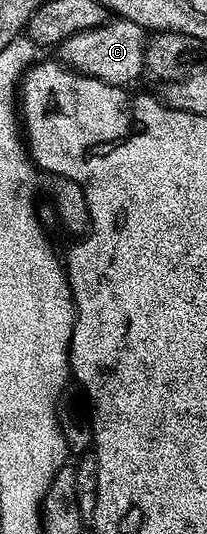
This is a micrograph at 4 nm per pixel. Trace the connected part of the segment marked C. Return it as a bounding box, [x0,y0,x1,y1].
[59,17,147,87]

